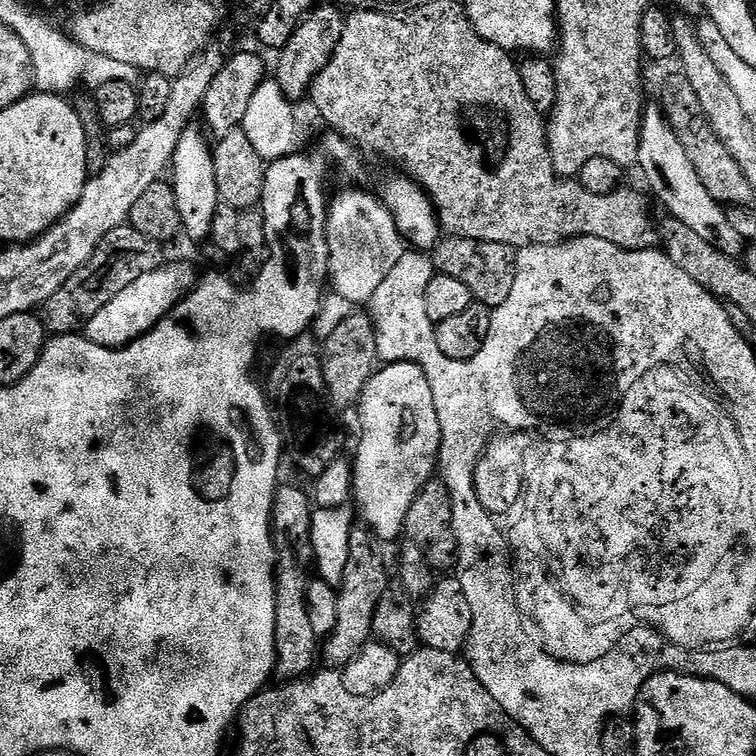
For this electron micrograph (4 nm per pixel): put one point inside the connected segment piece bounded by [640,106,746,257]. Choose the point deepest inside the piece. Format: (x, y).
(690, 201)

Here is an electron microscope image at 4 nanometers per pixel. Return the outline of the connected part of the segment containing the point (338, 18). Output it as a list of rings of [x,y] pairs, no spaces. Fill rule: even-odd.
[[[323,4],[313,8],[312,13],[296,27],[290,42],[286,42],[286,46],[279,49],[280,61],[276,68],[274,64],[274,80],[281,84],[282,90],[293,102],[299,102],[303,96],[305,99],[311,93],[312,83],[316,81],[318,74],[322,74],[334,50],[338,50],[342,42],[345,13],[340,13],[332,4]]]

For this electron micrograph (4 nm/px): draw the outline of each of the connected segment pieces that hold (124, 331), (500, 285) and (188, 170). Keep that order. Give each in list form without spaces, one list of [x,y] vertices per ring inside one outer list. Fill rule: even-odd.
[[[176,260],[173,264],[165,262],[150,270],[150,274],[142,274],[142,278],[130,282],[126,290],[120,291],[111,302],[106,302],[106,306],[102,306],[102,310],[90,318],[86,335],[100,346],[127,348],[154,326],[158,326],[158,322],[162,322],[162,318],[166,318],[166,314],[170,314],[170,310],[174,310],[174,306],[178,306],[197,283],[198,271],[190,261]]]
[[[445,235],[435,248],[431,249],[432,265],[441,276],[458,278],[466,286],[470,286],[473,301],[484,307],[496,309],[502,306],[506,298],[514,290],[516,281],[517,249],[502,242],[482,242],[465,236]]]
[[[194,124],[189,125],[179,139],[172,160],[172,172],[175,172],[172,185],[178,198],[179,218],[185,237],[207,241],[211,237],[214,216],[222,201],[213,147],[211,143],[208,144],[205,131],[196,127]]]

